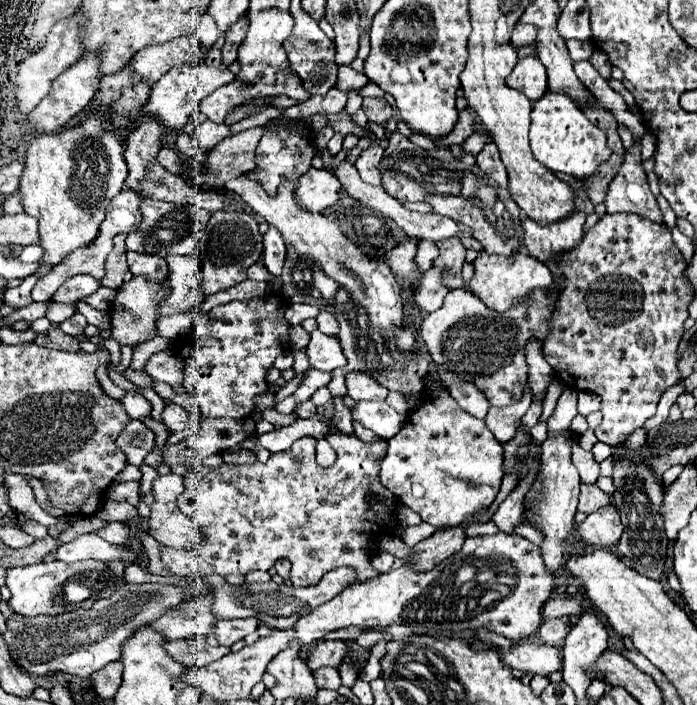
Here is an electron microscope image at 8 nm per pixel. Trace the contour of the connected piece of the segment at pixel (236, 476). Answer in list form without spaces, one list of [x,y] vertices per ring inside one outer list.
[[[332,432],[332,434],[326,434],[326,440],[330,442],[330,446],[336,450],[338,458],[336,458],[336,464],[330,466],[330,468],[322,468],[318,466],[318,462],[314,460],[314,438],[306,436],[306,438],[300,438],[294,442],[292,450],[288,452],[278,452],[278,454],[270,454],[270,458],[262,464],[262,462],[252,462],[252,464],[220,464],[216,468],[212,466],[194,466],[194,468],[188,468],[186,472],[186,480],[184,480],[184,492],[178,496],[178,508],[190,518],[194,520],[196,524],[202,526],[202,532],[204,532],[204,546],[194,550],[194,552],[178,552],[178,550],[172,550],[172,548],[162,548],[160,550],[160,560],[164,562],[164,568],[172,574],[180,574],[180,576],[208,576],[208,574],[220,574],[220,576],[226,576],[226,574],[248,574],[252,570],[270,570],[274,566],[276,560],[280,558],[288,558],[292,562],[292,584],[294,586],[314,586],[322,580],[324,574],[328,574],[330,570],[336,570],[340,566],[348,566],[356,572],[356,582],[368,582],[368,580],[374,580],[380,576],[380,572],[376,572],[370,564],[370,558],[372,554],[368,554],[368,548],[370,548],[370,540],[374,538],[374,530],[376,530],[376,512],[372,510],[372,506],[368,504],[368,496],[370,492],[380,492],[380,494],[374,494],[378,496],[390,514],[396,514],[398,510],[398,500],[392,496],[392,492],[388,492],[380,482],[378,482],[378,472],[380,472],[380,460],[388,454],[388,442],[386,440],[380,440],[380,456],[378,456],[378,446],[372,444],[372,442],[362,442],[358,436],[354,434],[340,434],[340,432]]]

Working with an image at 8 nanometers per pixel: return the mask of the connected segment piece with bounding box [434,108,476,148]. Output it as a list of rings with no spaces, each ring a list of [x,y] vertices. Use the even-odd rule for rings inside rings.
[[[466,108],[466,110],[462,110],[460,112],[460,120],[458,120],[458,124],[456,124],[456,128],[448,134],[448,136],[444,136],[444,138],[438,138],[438,140],[434,140],[434,144],[436,144],[436,148],[450,148],[450,146],[454,146],[454,144],[462,144],[472,132],[474,132],[474,126],[476,122],[474,122],[474,116],[472,116],[472,112]]]

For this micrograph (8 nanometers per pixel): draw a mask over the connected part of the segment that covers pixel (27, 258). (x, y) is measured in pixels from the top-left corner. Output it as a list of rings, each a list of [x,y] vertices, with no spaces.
[[[28,245],[23,248],[19,259],[24,263],[36,263],[42,257],[43,252],[40,245]]]

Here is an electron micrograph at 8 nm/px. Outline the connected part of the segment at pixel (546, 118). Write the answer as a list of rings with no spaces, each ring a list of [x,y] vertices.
[[[546,92],[532,110],[530,144],[534,158],[546,166],[550,172],[564,172],[580,180],[590,178],[602,162],[606,162],[612,150],[606,146],[606,134],[596,128],[568,96],[556,96],[556,92]]]

